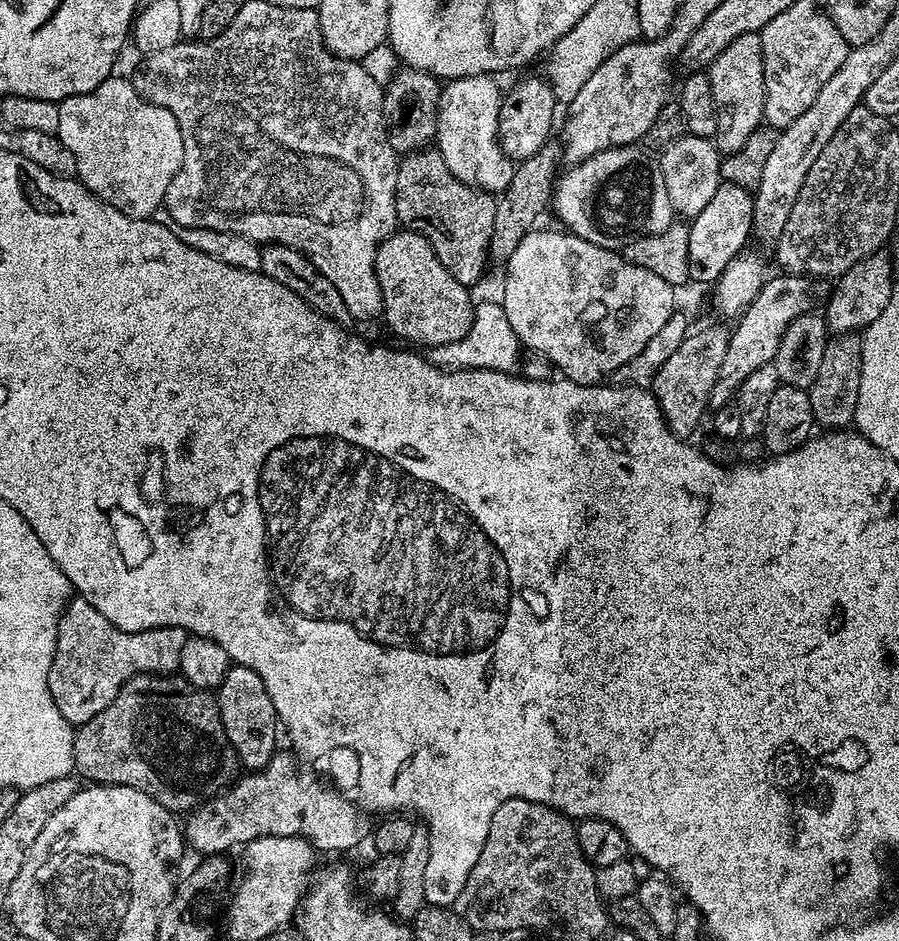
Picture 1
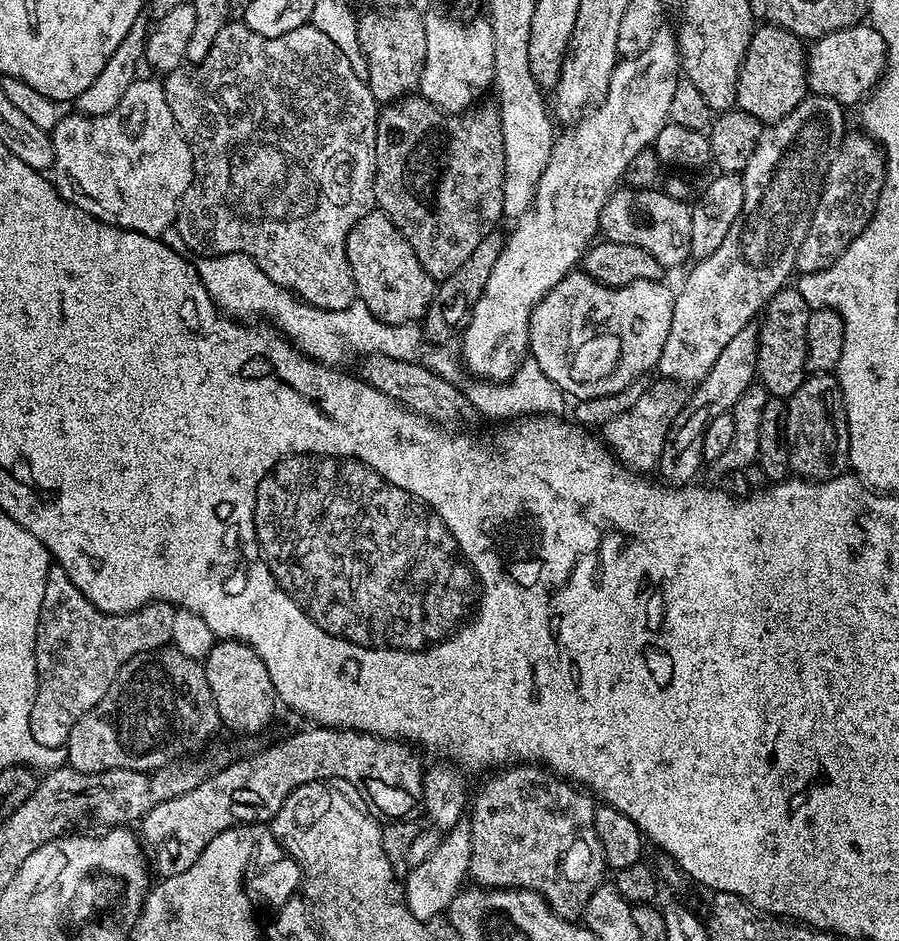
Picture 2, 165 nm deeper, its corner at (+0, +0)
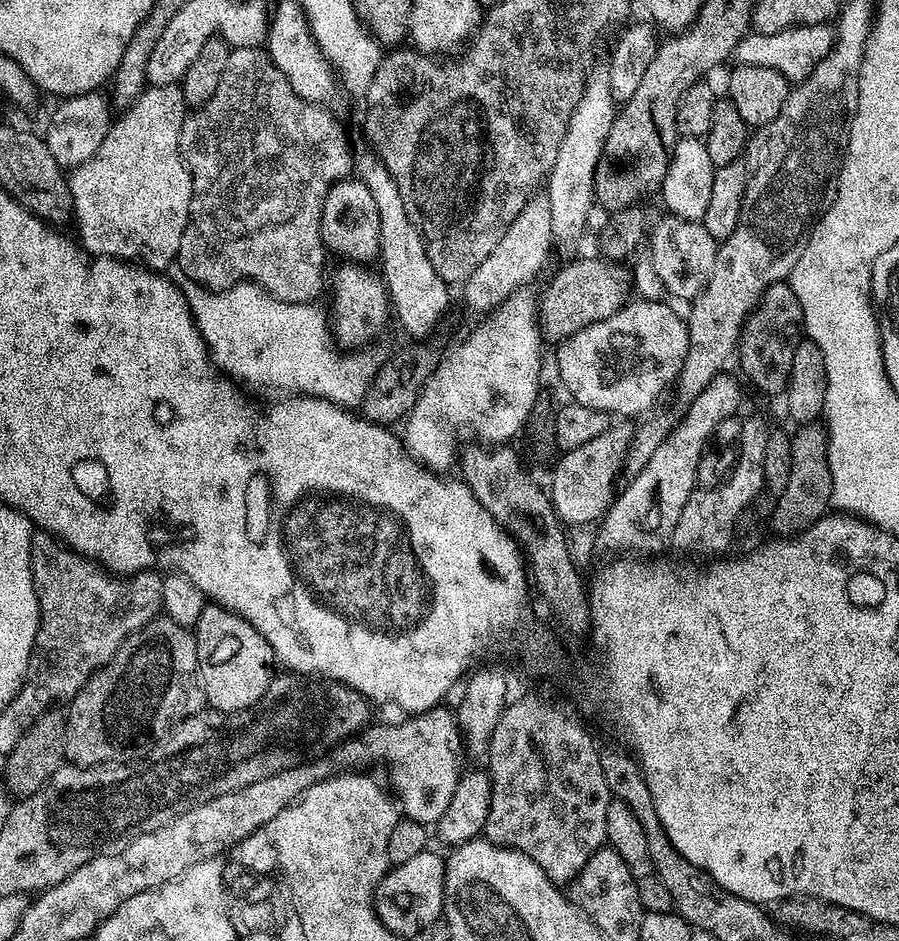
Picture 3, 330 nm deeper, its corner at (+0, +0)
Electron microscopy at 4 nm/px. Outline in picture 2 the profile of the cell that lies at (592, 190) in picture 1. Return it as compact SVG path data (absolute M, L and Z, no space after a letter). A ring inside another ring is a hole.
M627 186L617 187L600 215L599 231L603 239L619 244L633 244L658 258L666 270L679 264L687 265L692 250L690 248L690 222L692 209L683 200L670 198L662 190L650 188L635 189Z

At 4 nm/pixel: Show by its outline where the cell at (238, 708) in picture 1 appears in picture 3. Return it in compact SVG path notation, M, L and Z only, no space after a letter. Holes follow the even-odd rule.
M209 603L205 605L199 621L194 629L196 649L198 650L198 666L200 667L200 685L204 687L204 699L215 711L231 714L245 712L248 708L255 708L260 699L266 694L274 675L278 661L272 648L262 638L258 630L250 622L246 622L235 612L229 611L220 605Z

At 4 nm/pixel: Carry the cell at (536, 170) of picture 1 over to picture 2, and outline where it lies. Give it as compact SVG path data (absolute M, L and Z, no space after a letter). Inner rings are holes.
M493 230L482 242L478 242L474 254L450 274L450 278L439 281L436 292L432 295L432 301L428 307L428 313L422 321L422 331L429 341L436 346L444 346L461 335L467 328L474 306L478 306L478 298L482 298L482 290L486 290L486 281L489 280L494 270L494 262L498 262L498 254L502 254L506 243L505 233Z

